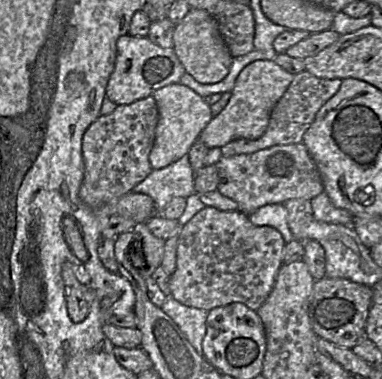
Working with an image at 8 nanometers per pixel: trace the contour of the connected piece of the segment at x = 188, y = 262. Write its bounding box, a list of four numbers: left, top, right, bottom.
[169,206,286,310]

